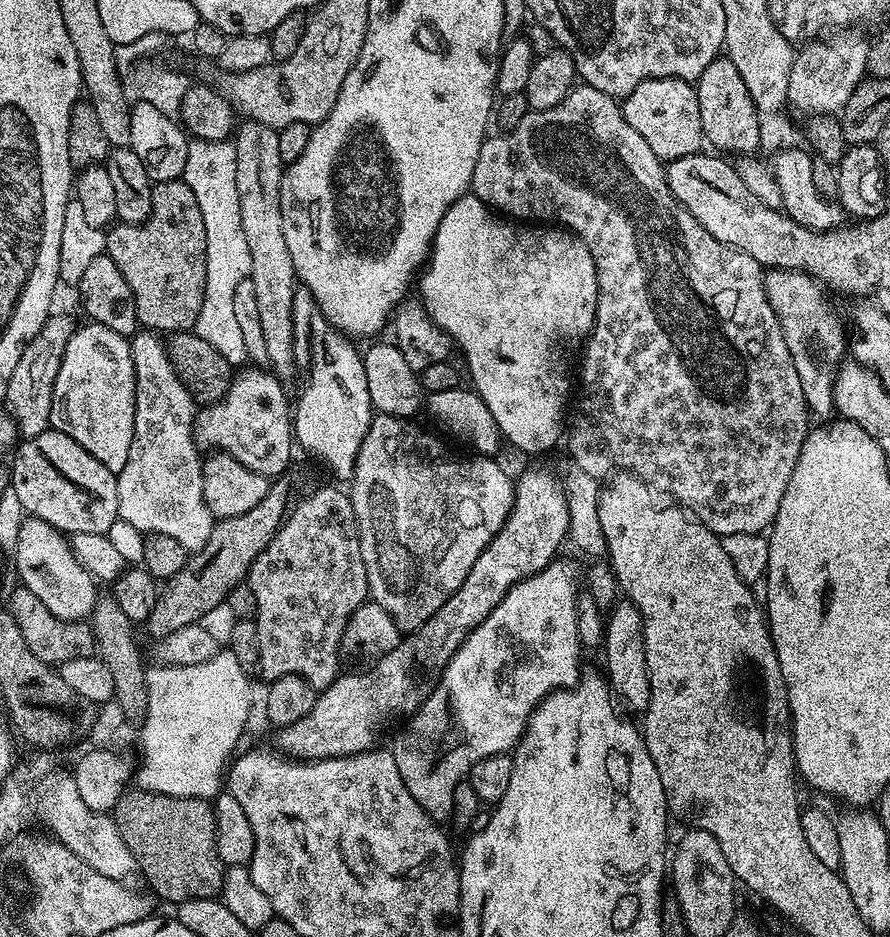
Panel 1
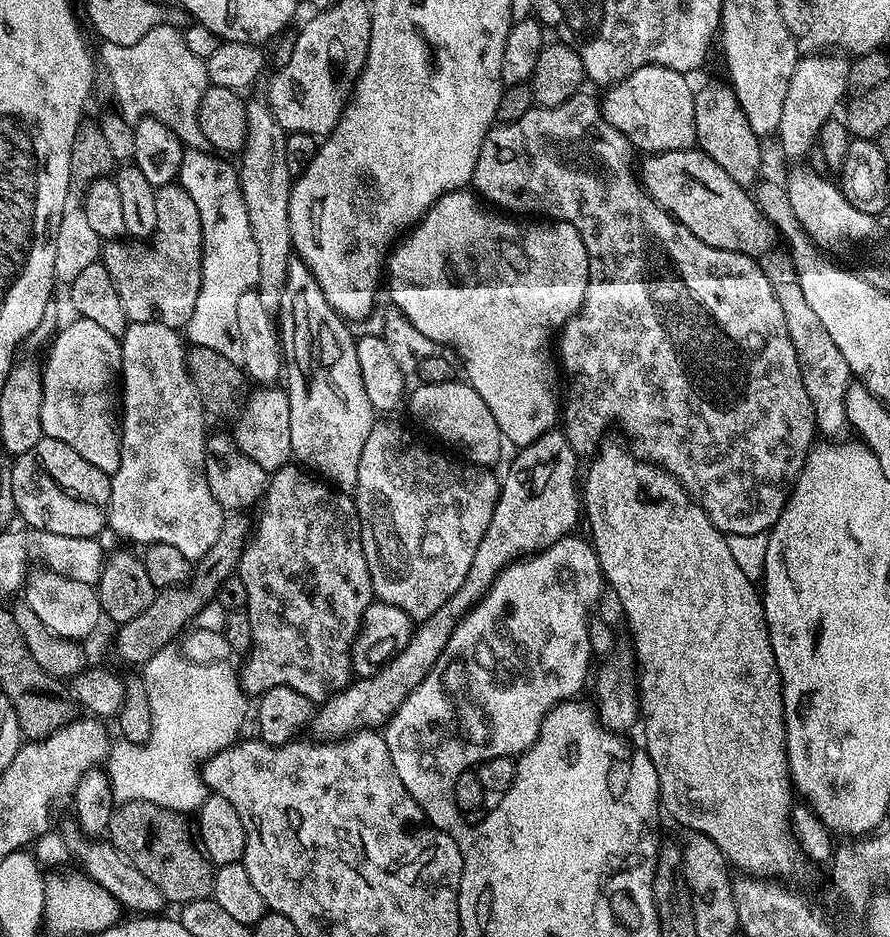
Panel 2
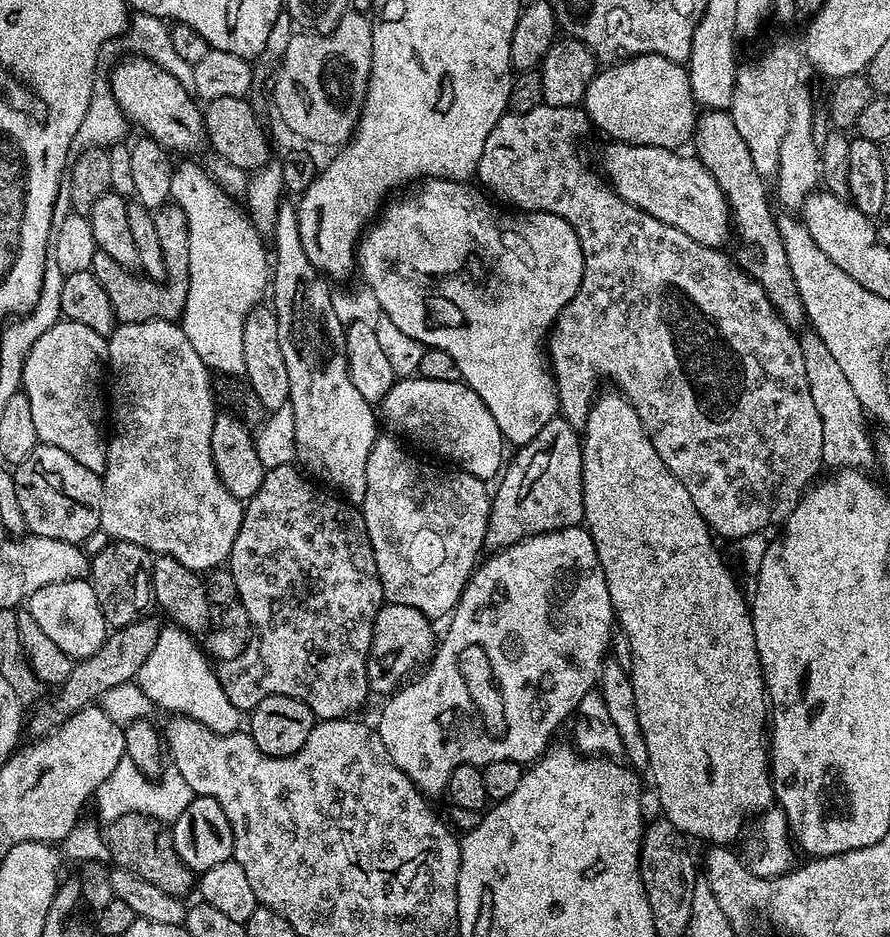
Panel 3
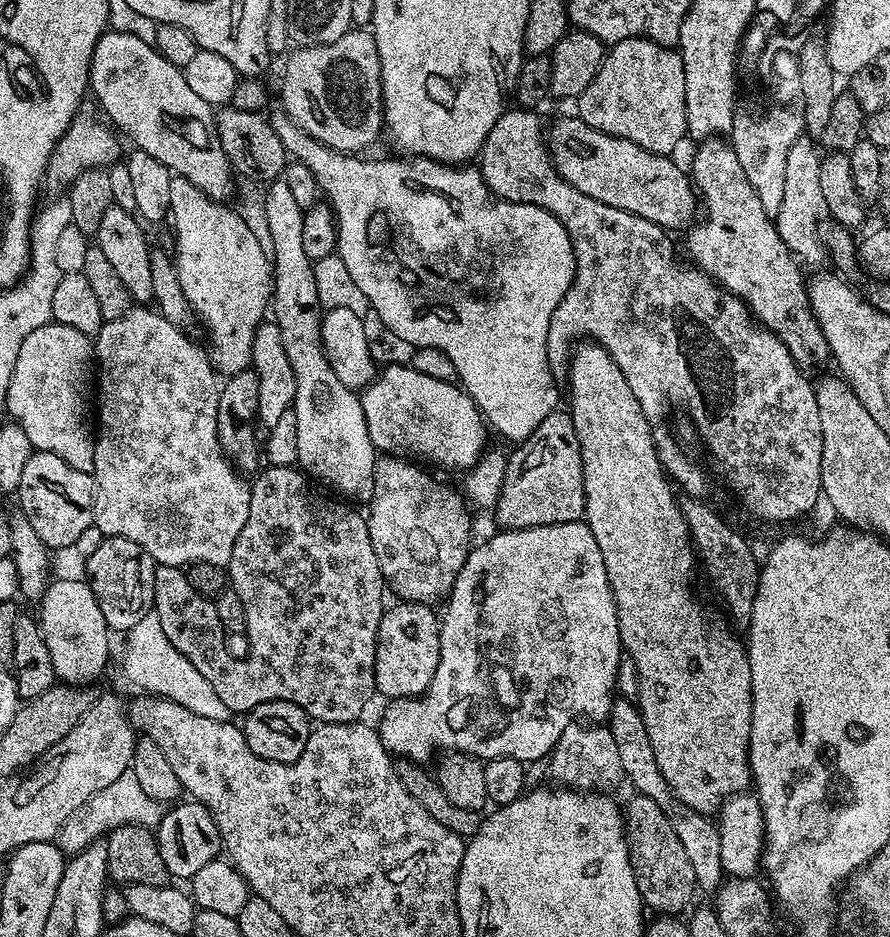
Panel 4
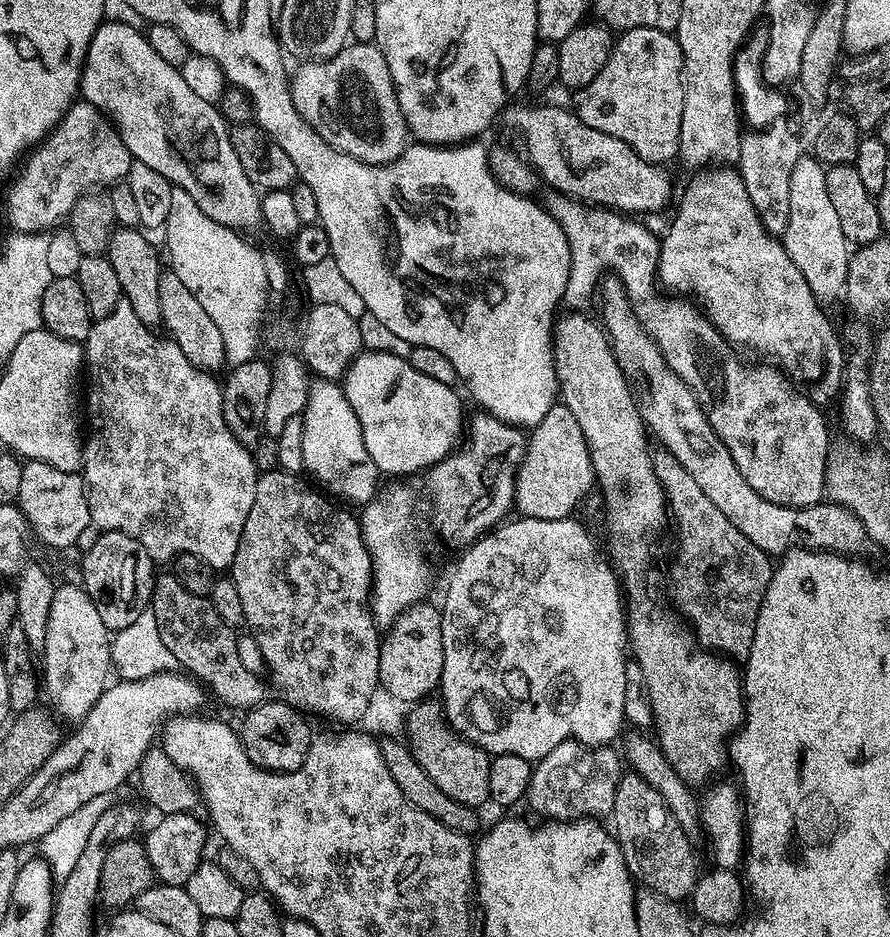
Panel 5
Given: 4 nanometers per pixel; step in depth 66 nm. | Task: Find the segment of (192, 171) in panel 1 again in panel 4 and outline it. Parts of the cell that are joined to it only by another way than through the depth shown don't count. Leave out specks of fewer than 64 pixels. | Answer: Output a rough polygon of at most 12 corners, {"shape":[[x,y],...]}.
{"shape":[[170,182],[182,294],[221,377],[249,371],[272,261],[235,207]]}

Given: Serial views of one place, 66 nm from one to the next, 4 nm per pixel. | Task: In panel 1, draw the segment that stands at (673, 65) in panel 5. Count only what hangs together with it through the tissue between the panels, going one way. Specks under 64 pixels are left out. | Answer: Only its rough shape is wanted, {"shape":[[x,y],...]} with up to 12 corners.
{"shape":[[662,78],[623,97],[662,162],[705,143],[696,90]]}

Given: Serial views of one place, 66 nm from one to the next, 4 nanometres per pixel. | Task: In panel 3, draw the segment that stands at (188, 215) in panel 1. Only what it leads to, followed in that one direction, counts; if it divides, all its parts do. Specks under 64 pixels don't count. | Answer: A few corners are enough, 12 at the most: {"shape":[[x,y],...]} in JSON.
{"shape":[[155,213],[167,280],[149,280],[99,250],[90,270],[121,324],[184,314],[186,214]]}

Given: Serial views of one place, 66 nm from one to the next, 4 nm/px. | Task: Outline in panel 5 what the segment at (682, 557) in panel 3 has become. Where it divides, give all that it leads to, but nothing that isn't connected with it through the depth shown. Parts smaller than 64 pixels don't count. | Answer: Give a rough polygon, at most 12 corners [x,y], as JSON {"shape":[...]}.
{"shape":[[552,330],[558,396],[608,507],[654,736],[707,785],[744,722],[742,672],[640,585],[670,509],[608,333]]}

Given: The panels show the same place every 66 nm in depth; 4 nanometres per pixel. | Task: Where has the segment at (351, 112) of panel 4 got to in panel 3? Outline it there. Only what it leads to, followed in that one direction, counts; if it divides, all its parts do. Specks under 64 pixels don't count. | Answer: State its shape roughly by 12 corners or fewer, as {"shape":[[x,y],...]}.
{"shape":[[372,20],[294,34],[278,69],[280,120],[347,144],[370,82]]}

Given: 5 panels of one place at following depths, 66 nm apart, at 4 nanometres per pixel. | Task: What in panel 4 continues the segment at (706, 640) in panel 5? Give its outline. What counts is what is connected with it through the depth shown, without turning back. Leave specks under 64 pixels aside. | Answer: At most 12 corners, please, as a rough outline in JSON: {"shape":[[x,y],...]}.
{"shape":[[700,498],[684,517],[728,612],[752,614],[762,564]]}

